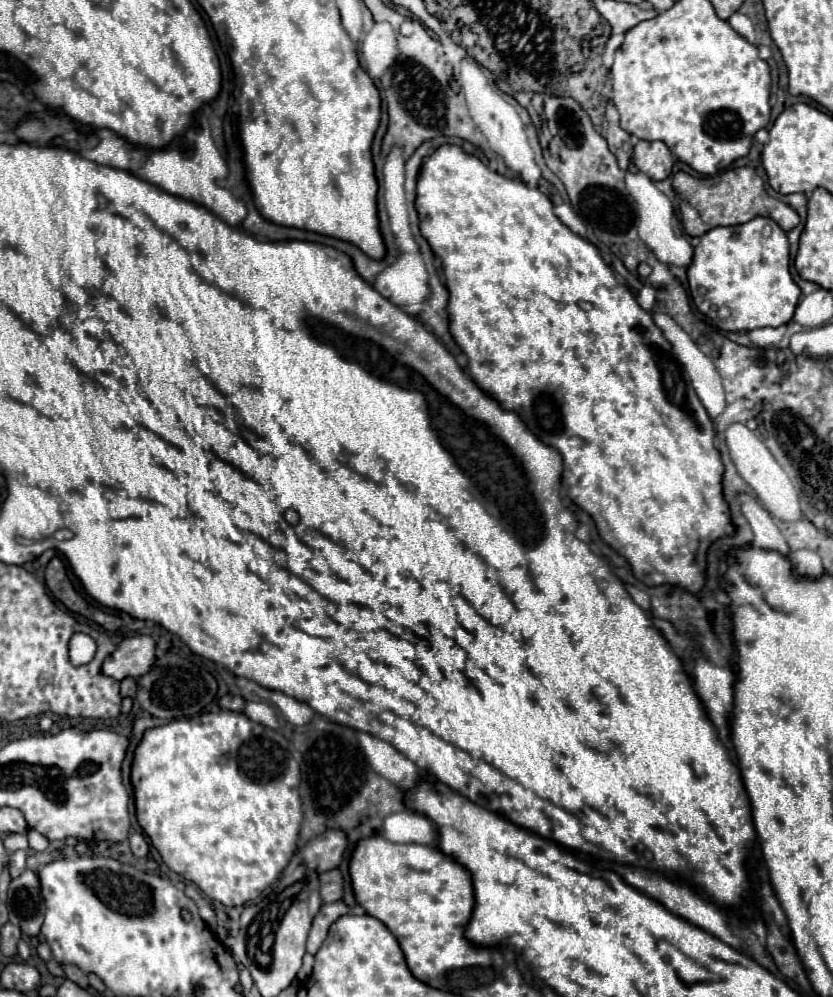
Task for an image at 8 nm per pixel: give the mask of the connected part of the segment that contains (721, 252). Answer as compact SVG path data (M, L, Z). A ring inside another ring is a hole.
M756 217L734 227L714 227L704 233L688 265L690 295L698 311L724 331L788 325L800 299L800 287L790 275L788 247L786 233L766 217ZM724 305L730 309L728 319L718 317L718 309Z

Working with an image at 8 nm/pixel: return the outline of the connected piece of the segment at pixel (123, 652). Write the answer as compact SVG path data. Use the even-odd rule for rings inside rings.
M134 635L120 641L116 651L102 663L102 673L122 681L124 677L140 677L154 663L154 639L150 635Z

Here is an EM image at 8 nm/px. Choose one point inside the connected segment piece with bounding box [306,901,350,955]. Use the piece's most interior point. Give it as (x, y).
(328, 914)

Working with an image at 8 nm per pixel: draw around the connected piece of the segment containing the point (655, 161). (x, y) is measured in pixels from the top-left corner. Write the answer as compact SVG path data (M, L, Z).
M638 141L632 157L636 169L654 181L662 181L672 173L672 153L662 141Z

